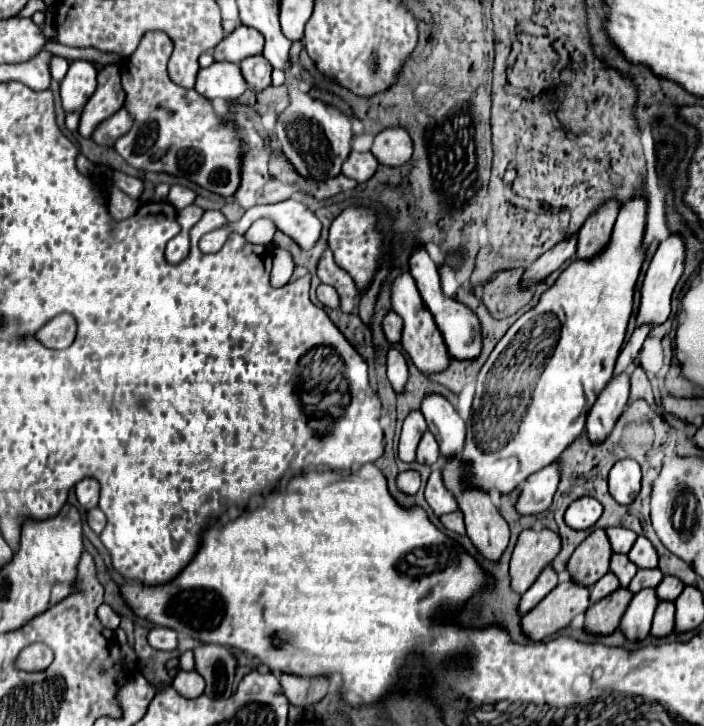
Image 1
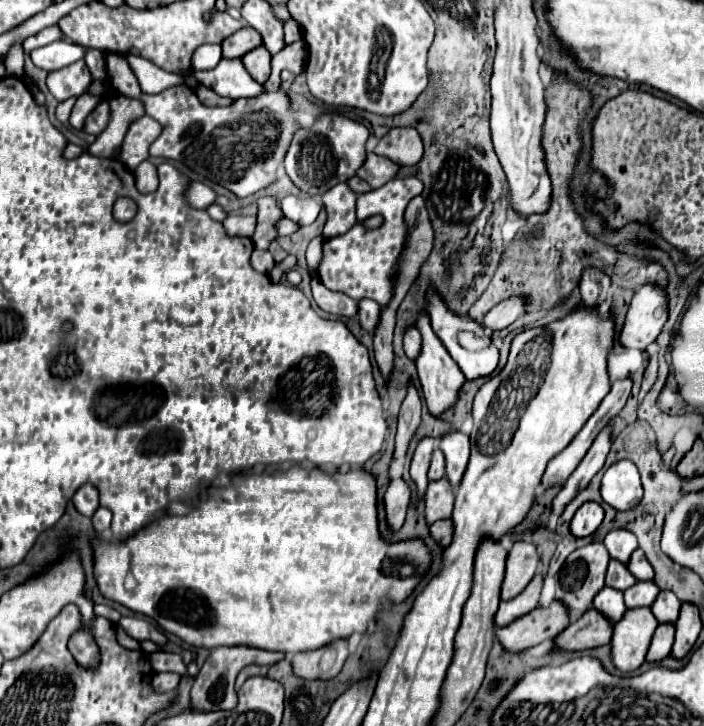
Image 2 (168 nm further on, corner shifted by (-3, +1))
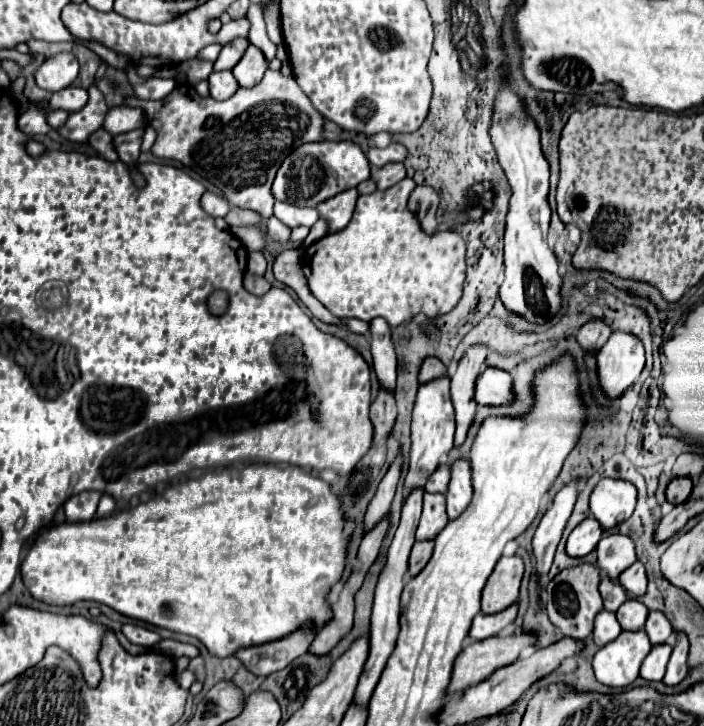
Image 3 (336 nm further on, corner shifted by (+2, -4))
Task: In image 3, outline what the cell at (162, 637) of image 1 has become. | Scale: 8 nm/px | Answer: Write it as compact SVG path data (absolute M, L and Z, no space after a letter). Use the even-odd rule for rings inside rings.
M126 623L122 625L122 633L126 635L126 639L134 645L142 645L142 647L152 647L156 643L162 641L162 637L156 633L156 631L150 631L146 627L140 627L140 625L132 625L132 623Z

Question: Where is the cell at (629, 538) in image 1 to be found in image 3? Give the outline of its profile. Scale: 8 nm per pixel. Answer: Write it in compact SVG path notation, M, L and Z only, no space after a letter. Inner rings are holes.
M620 533L604 535L598 543L598 569L606 571L610 579L618 579L618 575L628 569L636 561L636 551L632 539Z

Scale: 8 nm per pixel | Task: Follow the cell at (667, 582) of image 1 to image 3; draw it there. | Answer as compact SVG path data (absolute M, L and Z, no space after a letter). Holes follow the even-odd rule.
M652 611L648 613L648 621L646 621L646 627L644 627L648 639L652 645L662 645L670 639L672 635L672 625L670 621L664 617L664 613L660 611Z

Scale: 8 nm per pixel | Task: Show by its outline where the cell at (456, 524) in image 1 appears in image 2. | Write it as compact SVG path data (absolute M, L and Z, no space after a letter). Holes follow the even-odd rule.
M437 520L431 526L431 534L441 546L449 546L453 542L453 520Z

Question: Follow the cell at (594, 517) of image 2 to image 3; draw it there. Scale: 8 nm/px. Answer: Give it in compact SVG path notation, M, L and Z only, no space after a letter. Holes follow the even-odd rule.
M588 517L570 533L566 543L566 553L570 557L586 557L590 551L596 549L600 537L602 537L600 523L594 517Z

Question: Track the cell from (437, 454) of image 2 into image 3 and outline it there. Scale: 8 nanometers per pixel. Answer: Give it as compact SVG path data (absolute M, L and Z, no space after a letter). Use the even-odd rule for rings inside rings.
M442 463L436 469L436 473L428 479L426 491L428 493L446 493L448 491L448 481L450 481L450 467L446 463Z

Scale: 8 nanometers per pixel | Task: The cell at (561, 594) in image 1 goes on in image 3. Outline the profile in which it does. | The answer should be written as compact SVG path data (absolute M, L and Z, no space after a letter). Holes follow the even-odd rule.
M520 633L516 637L492 637L484 641L466 643L456 665L452 669L452 681L448 685L448 695L454 695L466 687L472 687L490 677L496 669L518 659L520 651L534 645L534 637Z

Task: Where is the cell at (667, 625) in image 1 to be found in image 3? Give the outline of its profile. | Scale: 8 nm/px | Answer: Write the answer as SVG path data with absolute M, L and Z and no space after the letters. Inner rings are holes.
M666 643L652 647L652 651L648 653L648 657L644 659L644 663L640 667L640 677L646 681L662 681L670 653L672 653L672 647Z

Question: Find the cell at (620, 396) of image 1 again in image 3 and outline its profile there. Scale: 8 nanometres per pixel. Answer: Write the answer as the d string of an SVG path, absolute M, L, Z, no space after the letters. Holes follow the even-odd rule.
M572 481L558 491L556 499L552 501L552 507L544 513L544 517L536 529L536 535L532 539L532 553L536 559L536 575L540 579L544 575L548 575L548 571L550 571L562 531L566 527L566 521L572 513L576 497L578 497L578 485L580 485L580 481Z

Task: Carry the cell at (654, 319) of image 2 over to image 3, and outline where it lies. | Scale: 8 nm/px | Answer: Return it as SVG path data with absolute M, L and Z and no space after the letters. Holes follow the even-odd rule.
M616 331L596 357L598 385L608 401L618 399L644 369L644 347L630 335Z

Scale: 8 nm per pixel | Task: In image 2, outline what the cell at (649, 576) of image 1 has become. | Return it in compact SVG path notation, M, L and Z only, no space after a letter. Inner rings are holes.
M651 580L647 582L637 582L633 588L625 590L625 606L627 608L639 608L639 606L651 606L653 600L657 598L659 588Z

